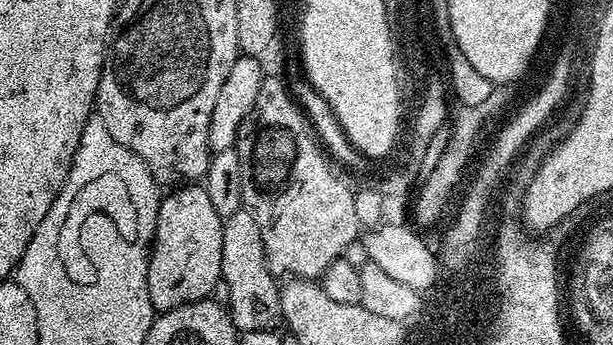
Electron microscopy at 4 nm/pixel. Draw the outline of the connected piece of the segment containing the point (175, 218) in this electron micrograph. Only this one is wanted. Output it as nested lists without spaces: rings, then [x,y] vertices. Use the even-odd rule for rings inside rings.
[[[183,184],[178,188],[162,195],[155,221],[155,237],[152,238],[147,256],[147,295],[151,301],[152,311],[162,312],[172,310],[181,304],[190,302],[200,302],[202,298],[211,298],[216,284],[221,280],[221,232],[223,231],[223,219],[219,217],[217,208],[213,208],[213,203],[209,200],[209,192],[199,184]]]

